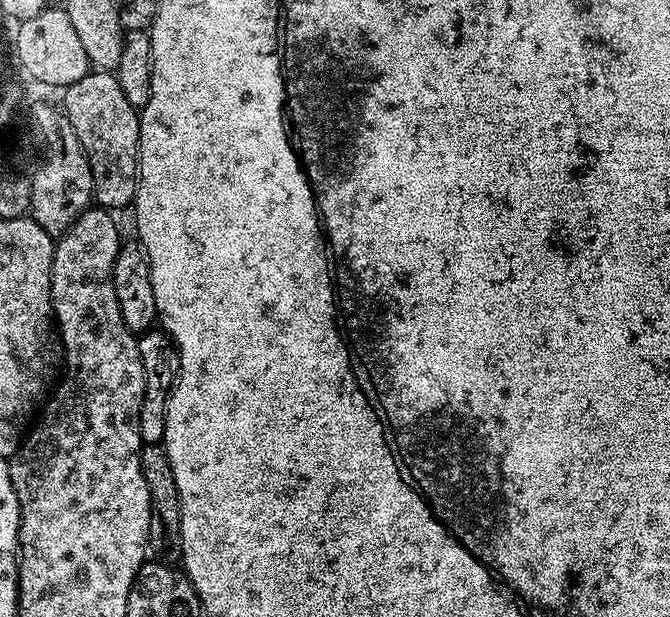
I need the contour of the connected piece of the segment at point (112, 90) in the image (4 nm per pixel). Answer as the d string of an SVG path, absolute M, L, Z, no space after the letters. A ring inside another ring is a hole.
M89 70L85 76L78 78L78 82L68 85L63 89L64 104L62 103L62 111L67 116L70 126L74 126L74 134L78 134L78 142L82 146L82 150L88 159L88 165L92 171L92 194L95 203L105 210L113 210L115 208L127 208L136 199L136 177L138 175L138 157L140 155L140 114L137 108L131 104L126 98L126 94L122 94L122 86L116 81L115 75L108 70Z

